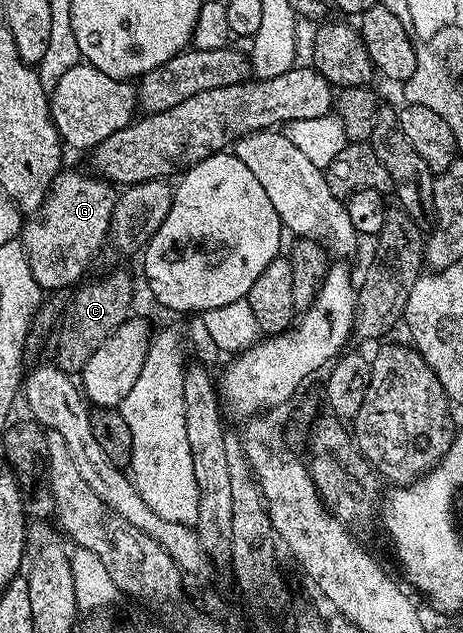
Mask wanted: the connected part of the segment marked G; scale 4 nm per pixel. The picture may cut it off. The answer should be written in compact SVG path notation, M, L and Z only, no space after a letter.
M60 169L42 206L22 223L21 241L33 280L44 292L74 287L109 238L117 190L94 173Z

